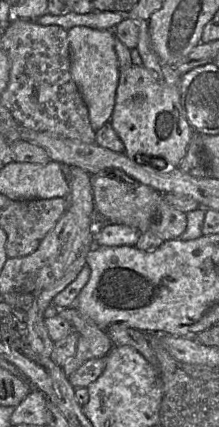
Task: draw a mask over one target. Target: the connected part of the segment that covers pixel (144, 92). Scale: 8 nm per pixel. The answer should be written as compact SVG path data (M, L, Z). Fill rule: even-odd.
M143 65L123 70L119 76L115 104L109 123L124 145L124 153L139 164L155 164L157 169L177 167L184 158L193 130L181 113L179 85L161 83L154 72ZM140 155L159 157L165 164L147 162Z

